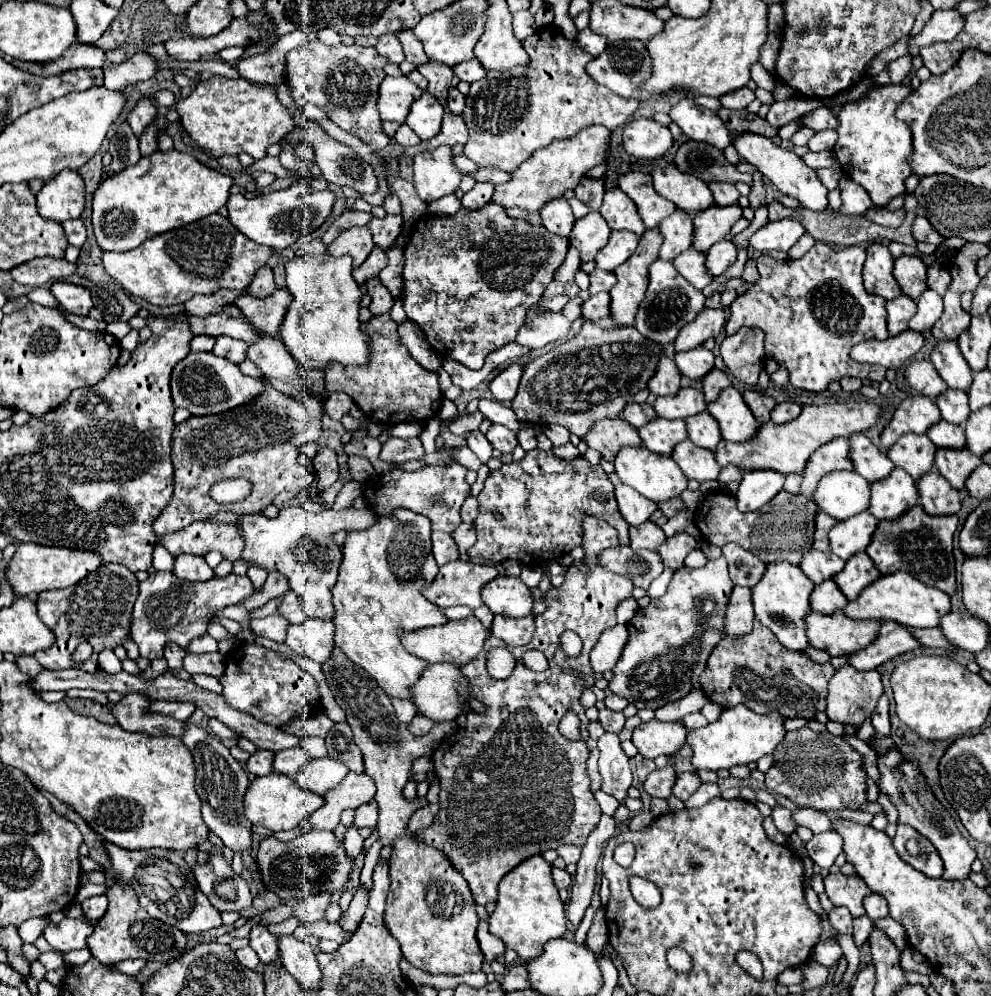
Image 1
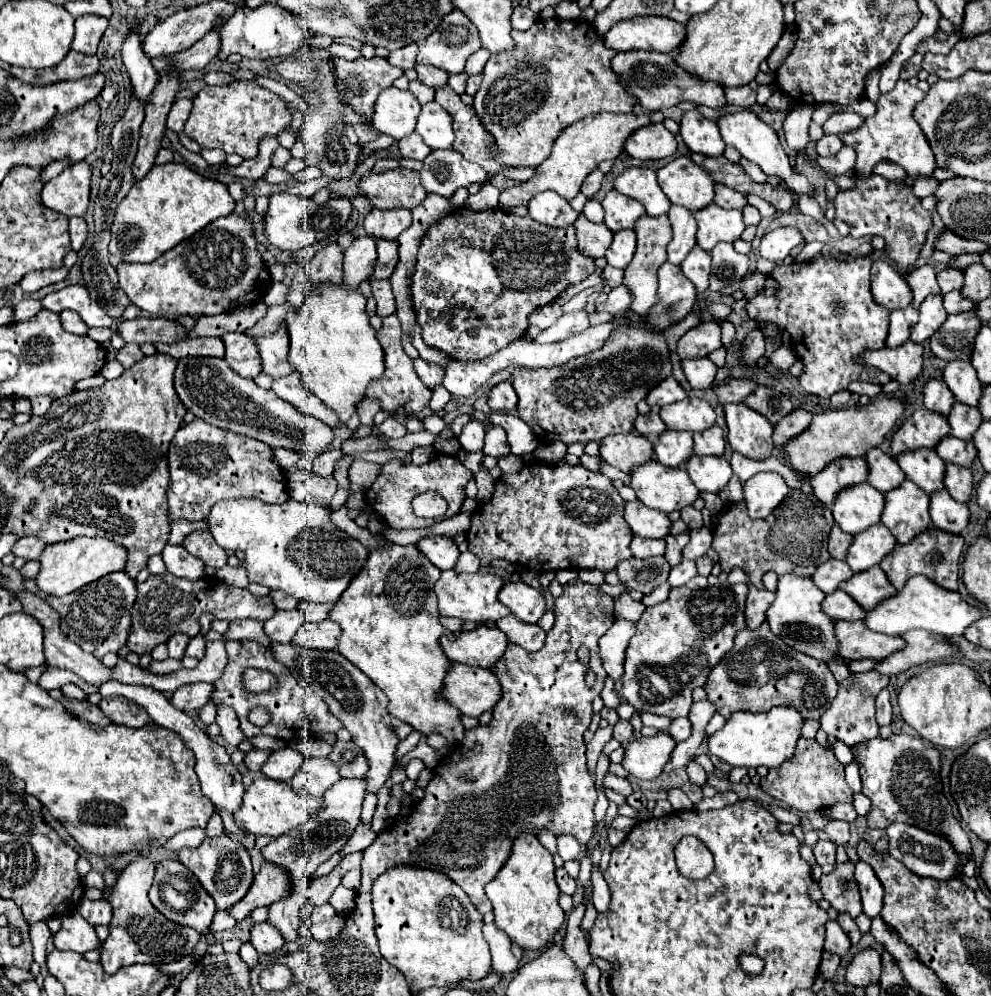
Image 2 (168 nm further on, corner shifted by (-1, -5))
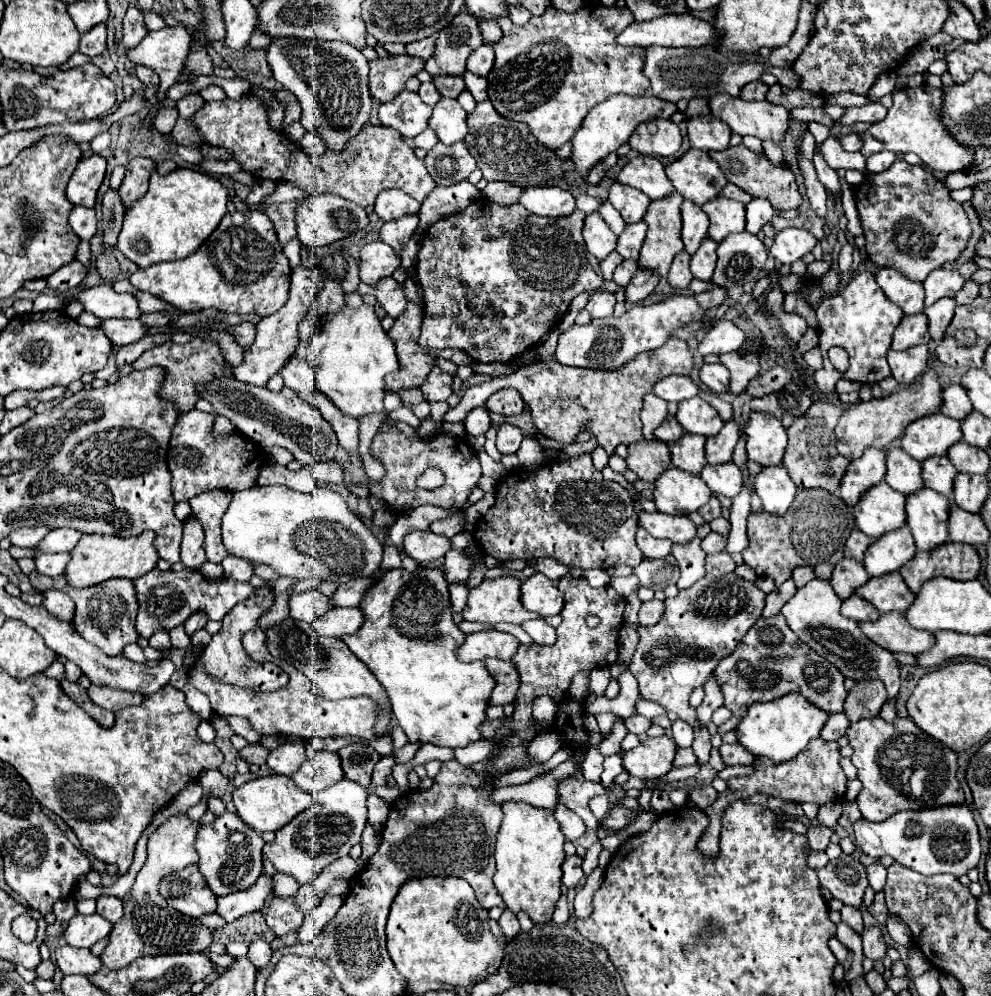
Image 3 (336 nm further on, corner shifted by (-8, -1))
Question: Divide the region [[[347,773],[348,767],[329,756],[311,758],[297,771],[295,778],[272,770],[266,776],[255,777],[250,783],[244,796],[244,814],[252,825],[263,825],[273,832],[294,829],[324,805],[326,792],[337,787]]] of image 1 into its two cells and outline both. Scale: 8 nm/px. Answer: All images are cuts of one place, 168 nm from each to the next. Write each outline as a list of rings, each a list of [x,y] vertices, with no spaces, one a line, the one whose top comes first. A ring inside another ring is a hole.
[[[329,756],[311,758],[297,771],[295,783],[305,791],[324,797],[329,789],[341,783],[347,773],[348,767]]]
[[[272,770],[266,776],[255,777],[250,783],[244,796],[244,814],[252,825],[263,825],[273,832],[288,831],[310,819],[324,803],[322,796],[299,787],[295,778]]]

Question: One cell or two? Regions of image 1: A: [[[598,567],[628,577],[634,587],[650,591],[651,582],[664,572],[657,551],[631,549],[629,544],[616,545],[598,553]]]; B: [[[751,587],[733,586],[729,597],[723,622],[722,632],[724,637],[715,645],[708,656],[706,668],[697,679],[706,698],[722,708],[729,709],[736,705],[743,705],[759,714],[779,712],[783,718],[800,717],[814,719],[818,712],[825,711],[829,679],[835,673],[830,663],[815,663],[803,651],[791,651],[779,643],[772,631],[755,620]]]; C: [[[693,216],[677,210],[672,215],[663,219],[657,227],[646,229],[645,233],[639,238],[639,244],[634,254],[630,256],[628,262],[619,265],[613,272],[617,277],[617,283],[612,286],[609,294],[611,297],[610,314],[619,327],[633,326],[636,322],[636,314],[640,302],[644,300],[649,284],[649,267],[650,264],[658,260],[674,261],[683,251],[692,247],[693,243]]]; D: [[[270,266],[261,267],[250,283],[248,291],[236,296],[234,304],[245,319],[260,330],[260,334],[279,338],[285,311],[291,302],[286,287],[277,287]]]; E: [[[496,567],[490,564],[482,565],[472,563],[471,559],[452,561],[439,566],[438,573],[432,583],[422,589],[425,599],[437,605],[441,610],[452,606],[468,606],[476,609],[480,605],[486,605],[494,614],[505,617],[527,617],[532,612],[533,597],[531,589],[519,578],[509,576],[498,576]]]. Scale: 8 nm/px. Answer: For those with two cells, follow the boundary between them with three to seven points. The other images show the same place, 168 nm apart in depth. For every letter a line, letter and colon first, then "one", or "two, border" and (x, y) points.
A: one
B: two, border (756, 621), (745, 634), (724, 637)
C: two, border (656, 228), (659, 230), (661, 237), (661, 245), (658, 250), (659, 257)
D: two, border (276, 286), (271, 293), (262, 296), (247, 291)
E: two, border (497, 576), (492, 578), (480, 590), (483, 604)

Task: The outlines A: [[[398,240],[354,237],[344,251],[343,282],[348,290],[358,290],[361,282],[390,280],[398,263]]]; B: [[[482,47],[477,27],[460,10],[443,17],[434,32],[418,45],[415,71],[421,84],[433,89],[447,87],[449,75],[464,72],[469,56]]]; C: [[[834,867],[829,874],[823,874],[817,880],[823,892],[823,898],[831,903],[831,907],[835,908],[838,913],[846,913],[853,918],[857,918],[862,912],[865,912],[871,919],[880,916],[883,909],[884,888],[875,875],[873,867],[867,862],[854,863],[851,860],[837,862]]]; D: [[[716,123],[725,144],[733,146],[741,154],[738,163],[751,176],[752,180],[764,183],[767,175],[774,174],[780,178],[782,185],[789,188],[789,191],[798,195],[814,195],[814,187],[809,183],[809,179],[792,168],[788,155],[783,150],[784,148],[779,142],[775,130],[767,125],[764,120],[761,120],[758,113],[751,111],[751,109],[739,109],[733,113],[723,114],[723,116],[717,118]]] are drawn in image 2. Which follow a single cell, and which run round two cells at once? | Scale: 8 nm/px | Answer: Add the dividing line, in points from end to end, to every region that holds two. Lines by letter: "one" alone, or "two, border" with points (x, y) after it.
A: two, border (376, 239), (375, 251), (377, 256), (370, 275), (371, 278)
B: two, border (416, 63), (420, 62), (439, 67), (450, 74)
C: two, border (854, 863), (853, 876), (858, 886), (862, 911)
D: two, border (741, 157), (744, 156), (750, 159), (766, 175)

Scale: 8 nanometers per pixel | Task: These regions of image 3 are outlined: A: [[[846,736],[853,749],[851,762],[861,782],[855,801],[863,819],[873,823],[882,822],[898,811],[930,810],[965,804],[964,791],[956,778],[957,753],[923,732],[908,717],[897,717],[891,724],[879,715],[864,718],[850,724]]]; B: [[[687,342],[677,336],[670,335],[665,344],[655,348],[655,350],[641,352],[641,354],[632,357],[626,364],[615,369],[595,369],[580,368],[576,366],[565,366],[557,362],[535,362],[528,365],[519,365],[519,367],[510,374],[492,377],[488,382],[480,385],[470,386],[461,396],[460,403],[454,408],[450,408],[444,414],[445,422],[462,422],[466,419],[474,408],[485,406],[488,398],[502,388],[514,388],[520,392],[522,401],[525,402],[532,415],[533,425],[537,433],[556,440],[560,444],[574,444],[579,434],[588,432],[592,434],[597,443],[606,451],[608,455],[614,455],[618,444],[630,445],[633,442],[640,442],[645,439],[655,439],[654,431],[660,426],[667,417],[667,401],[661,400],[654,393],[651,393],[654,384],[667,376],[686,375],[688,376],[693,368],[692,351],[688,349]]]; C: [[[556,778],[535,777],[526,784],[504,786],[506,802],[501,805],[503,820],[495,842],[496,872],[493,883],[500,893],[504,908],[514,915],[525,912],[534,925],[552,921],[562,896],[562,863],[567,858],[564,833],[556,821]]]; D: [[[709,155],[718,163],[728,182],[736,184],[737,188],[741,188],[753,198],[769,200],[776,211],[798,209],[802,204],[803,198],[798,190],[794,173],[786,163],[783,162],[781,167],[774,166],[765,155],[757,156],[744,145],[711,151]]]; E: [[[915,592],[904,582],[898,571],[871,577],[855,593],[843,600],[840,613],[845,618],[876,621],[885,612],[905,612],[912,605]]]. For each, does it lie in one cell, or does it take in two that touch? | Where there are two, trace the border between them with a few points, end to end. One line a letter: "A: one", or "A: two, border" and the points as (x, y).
A: one
B: two, border (650, 393), (648, 392), (643, 397), (640, 411), (644, 438)
C: two, border (506, 802), (509, 800), (521, 801), (552, 812)
D: one
E: two, border (855, 593), (869, 601), (881, 613)

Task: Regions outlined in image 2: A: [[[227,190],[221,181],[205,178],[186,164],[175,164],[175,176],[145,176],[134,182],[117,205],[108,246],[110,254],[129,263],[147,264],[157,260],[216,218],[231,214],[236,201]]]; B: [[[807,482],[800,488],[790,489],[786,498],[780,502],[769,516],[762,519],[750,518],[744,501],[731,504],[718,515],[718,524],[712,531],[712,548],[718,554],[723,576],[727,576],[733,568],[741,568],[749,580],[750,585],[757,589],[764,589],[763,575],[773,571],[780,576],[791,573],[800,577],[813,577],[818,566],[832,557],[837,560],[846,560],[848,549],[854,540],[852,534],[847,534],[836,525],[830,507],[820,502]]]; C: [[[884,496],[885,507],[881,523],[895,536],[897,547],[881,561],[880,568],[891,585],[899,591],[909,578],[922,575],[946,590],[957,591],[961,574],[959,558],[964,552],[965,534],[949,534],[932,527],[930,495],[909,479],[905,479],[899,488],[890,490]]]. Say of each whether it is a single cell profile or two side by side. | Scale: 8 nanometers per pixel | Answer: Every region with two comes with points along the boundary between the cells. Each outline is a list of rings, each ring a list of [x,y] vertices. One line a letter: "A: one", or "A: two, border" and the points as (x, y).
A: one
B: two, border (836, 525), (829, 533), (827, 541), (827, 551), (831, 557)
C: two, border (932, 527), (921, 531), (907, 542), (897, 543)

